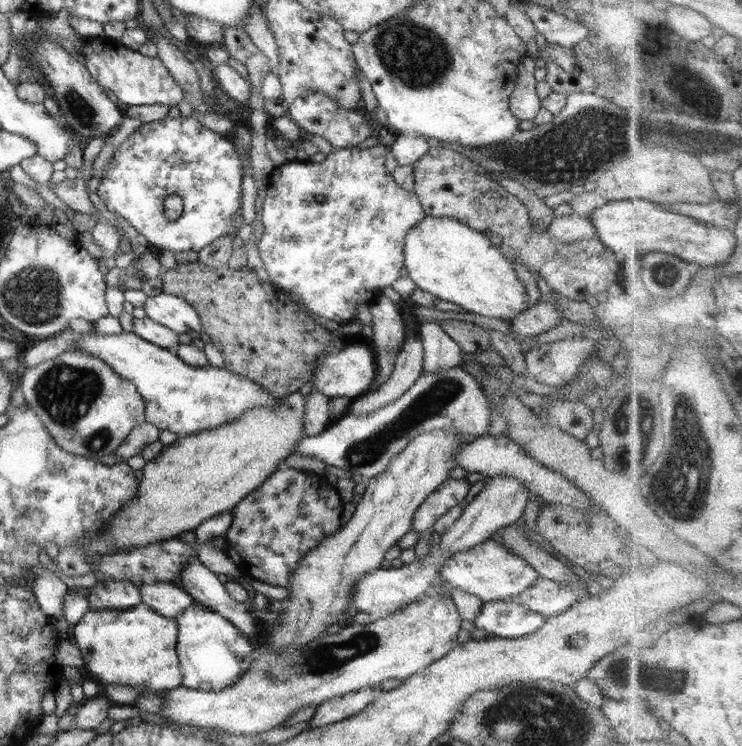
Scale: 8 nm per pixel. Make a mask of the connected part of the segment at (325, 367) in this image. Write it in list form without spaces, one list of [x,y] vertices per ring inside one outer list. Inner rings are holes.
[[[346,341],[343,348],[320,359],[320,366],[315,365],[313,384],[328,398],[346,396],[354,399],[366,393],[377,375],[377,360],[375,350],[370,345],[354,344]]]

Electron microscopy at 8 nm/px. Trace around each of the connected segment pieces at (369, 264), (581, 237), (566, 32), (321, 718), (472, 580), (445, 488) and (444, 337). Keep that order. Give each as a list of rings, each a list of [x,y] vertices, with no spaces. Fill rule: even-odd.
[[[374,145],[366,149],[349,149],[335,148],[332,153],[328,153],[326,159],[321,163],[305,161],[284,162],[283,165],[275,166],[269,176],[268,192],[264,196],[262,202],[263,233],[260,243],[257,245],[258,253],[264,264],[264,269],[268,271],[271,282],[274,286],[291,292],[293,300],[297,301],[300,306],[304,306],[304,310],[309,312],[311,316],[320,316],[320,318],[328,318],[346,328],[354,327],[357,323],[356,312],[357,306],[370,306],[375,298],[380,294],[382,288],[391,287],[400,277],[400,270],[404,268],[404,241],[408,231],[421,222],[426,217],[425,211],[421,208],[420,202],[416,194],[412,191],[404,191],[396,181],[392,174],[386,173],[385,155],[389,148],[384,145]]]
[[[555,217],[549,226],[550,235],[564,243],[596,239],[596,229],[588,217]]]
[[[528,1],[526,14],[542,36],[552,44],[564,47],[574,46],[586,38],[586,28],[578,22],[568,20],[564,15],[554,14],[545,5]]]
[[[368,687],[350,694],[332,698],[316,708],[308,725],[312,729],[324,727],[346,720],[345,718],[360,714],[373,701],[374,688]]]
[[[491,538],[468,550],[456,552],[450,558],[443,560],[439,568],[439,576],[442,582],[445,580],[452,585],[452,588],[461,588],[474,594],[484,603],[513,599],[532,586],[538,578],[536,570],[525,560]]]
[[[466,476],[461,480],[453,480],[450,477],[430,494],[414,511],[412,530],[416,534],[432,530],[440,516],[460,502],[464,502],[471,487],[467,479]]]
[[[424,321],[418,328],[418,337],[424,349],[423,374],[460,367],[463,362],[463,350],[444,332],[440,322],[442,321]]]

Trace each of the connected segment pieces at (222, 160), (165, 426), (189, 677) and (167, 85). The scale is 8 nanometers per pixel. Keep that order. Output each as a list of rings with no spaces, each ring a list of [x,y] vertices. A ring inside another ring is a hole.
[[[180,115],[178,118],[170,118],[169,116],[166,116],[159,121],[152,121],[143,125],[141,124],[137,130],[132,131],[132,134],[130,134],[124,142],[115,147],[111,162],[107,164],[107,171],[104,174],[104,178],[102,178],[102,182],[100,182],[100,186],[98,186],[96,193],[100,199],[104,201],[104,204],[108,207],[108,211],[112,211],[116,213],[116,215],[124,218],[124,220],[128,221],[132,228],[135,228],[138,233],[146,238],[152,249],[163,248],[172,251],[174,254],[189,250],[198,253],[200,250],[202,250],[202,248],[206,248],[206,246],[209,246],[214,240],[217,240],[217,238],[238,232],[242,226],[243,176],[239,154],[240,152],[235,147],[233,139],[227,136],[222,136],[221,134],[202,126],[199,120],[196,120],[192,117],[184,117],[182,115]],[[172,194],[180,196],[184,202],[184,211],[178,220],[170,220],[170,218],[166,218],[166,214],[164,214],[164,199]]]
[[[123,331],[121,334],[116,335],[87,334],[86,337],[82,336],[82,338],[75,340],[71,350],[68,351],[73,351],[74,349],[86,351],[88,354],[102,359],[116,373],[132,381],[145,400],[145,421],[160,430],[176,432],[178,436],[194,434],[202,430],[212,430],[214,427],[238,420],[241,414],[248,412],[255,406],[274,406],[277,404],[277,399],[282,399],[272,396],[254,381],[242,377],[237,372],[226,370],[224,367],[212,365],[203,367],[190,366],[180,360],[176,353],[163,349],[161,346],[156,346],[154,343],[148,342],[132,332]]]
[[[194,603],[173,618],[178,625],[177,655],[183,675],[182,686],[193,690],[218,692],[234,686],[252,666],[257,651],[236,625],[202,603]]]
[[[52,35],[52,39],[64,47],[69,53],[78,52],[84,56],[85,67],[88,72],[94,77],[95,81],[103,89],[110,90],[114,96],[128,105],[168,105],[177,106],[185,97],[185,90],[175,81],[175,78],[169,73],[169,70],[164,66],[164,63],[158,57],[149,57],[141,54],[139,51],[132,50],[127,46],[122,45],[118,41],[109,39],[105,36],[94,37],[78,37],[77,39],[67,39]]]

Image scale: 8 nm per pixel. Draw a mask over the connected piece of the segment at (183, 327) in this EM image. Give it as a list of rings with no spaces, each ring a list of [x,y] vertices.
[[[162,291],[147,297],[143,308],[153,322],[166,326],[178,335],[192,330],[200,333],[202,330],[200,316],[194,307],[173,294]]]

